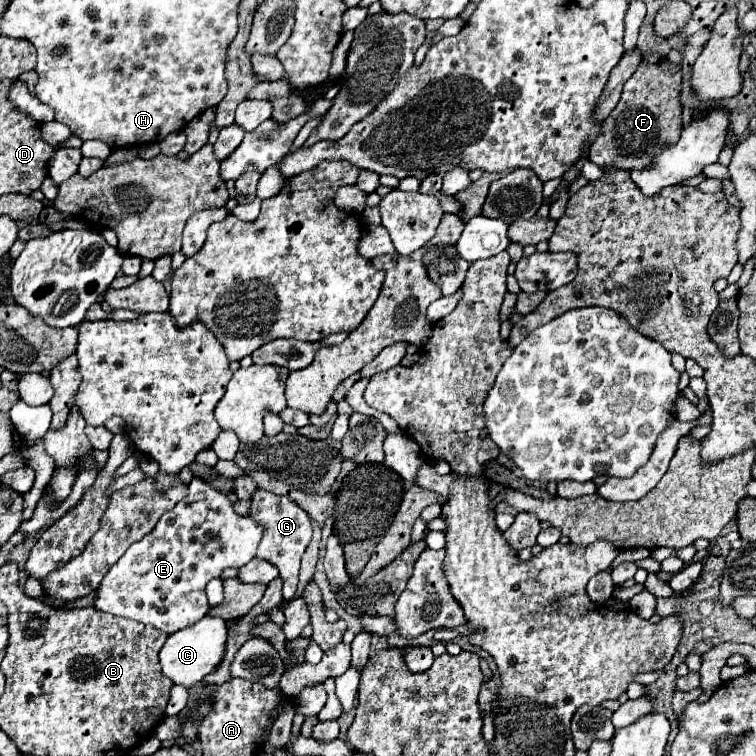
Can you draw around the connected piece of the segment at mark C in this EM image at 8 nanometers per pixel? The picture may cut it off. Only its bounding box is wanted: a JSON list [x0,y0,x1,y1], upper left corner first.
[159,615,227,687]

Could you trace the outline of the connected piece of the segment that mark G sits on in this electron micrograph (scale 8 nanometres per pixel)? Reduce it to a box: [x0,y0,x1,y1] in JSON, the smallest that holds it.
[251,489,311,601]

